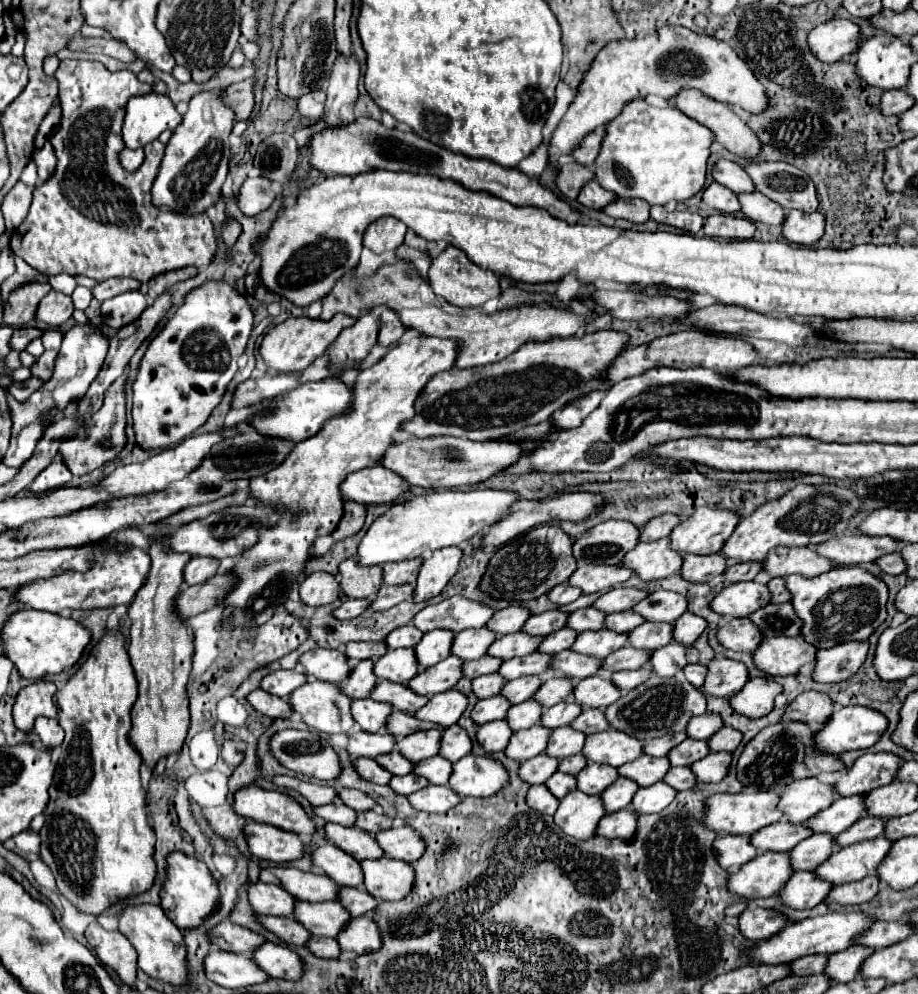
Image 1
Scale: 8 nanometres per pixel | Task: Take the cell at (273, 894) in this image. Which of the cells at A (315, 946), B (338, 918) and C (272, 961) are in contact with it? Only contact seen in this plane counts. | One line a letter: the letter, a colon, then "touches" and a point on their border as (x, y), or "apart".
A: apart
B: touches (294, 908)
C: apart

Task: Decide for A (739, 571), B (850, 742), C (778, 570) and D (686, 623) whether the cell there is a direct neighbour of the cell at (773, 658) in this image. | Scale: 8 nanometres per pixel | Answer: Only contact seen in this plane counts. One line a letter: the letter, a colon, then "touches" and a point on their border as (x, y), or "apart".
A: apart
B: apart
C: apart
D: apart

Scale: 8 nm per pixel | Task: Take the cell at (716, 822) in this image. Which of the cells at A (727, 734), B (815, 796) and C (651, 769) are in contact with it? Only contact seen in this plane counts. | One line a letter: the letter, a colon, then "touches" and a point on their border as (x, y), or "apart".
A: apart
B: touches (780, 808)
C: apart

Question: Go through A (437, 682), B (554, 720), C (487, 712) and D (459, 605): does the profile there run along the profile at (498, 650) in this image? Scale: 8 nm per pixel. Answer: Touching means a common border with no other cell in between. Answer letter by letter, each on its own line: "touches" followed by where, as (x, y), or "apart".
A: apart
B: apart
C: apart
D: apart

